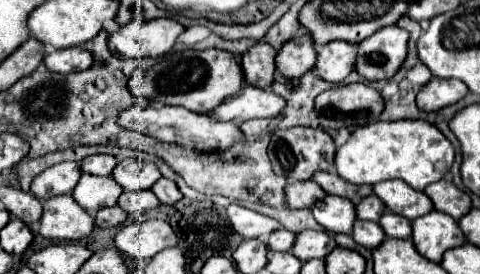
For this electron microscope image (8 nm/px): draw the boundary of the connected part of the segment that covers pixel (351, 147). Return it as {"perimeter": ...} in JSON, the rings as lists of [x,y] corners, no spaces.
{"perimeter":[[[378,120],[352,132],[348,142],[336,150],[336,172],[352,184],[378,184],[400,178],[414,190],[438,182],[454,164],[452,142],[426,120]]]}

